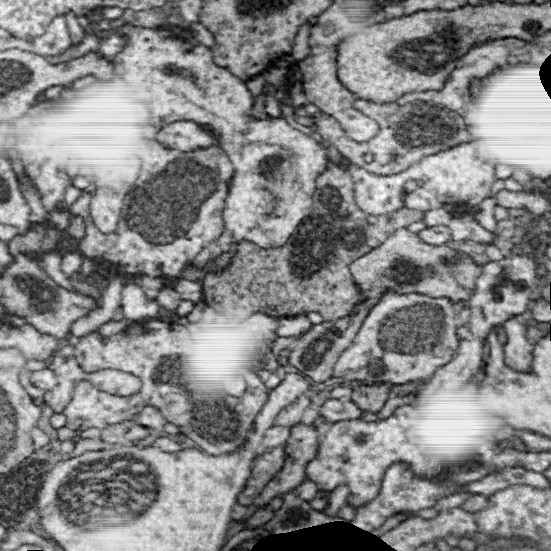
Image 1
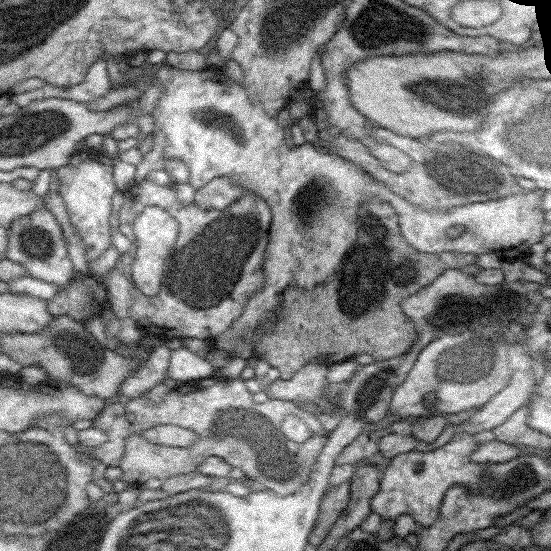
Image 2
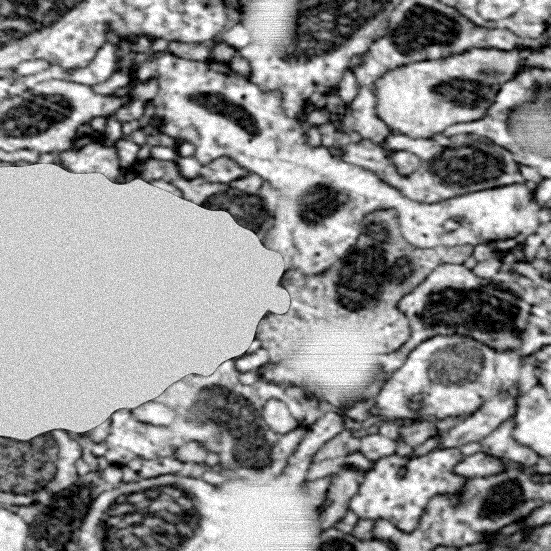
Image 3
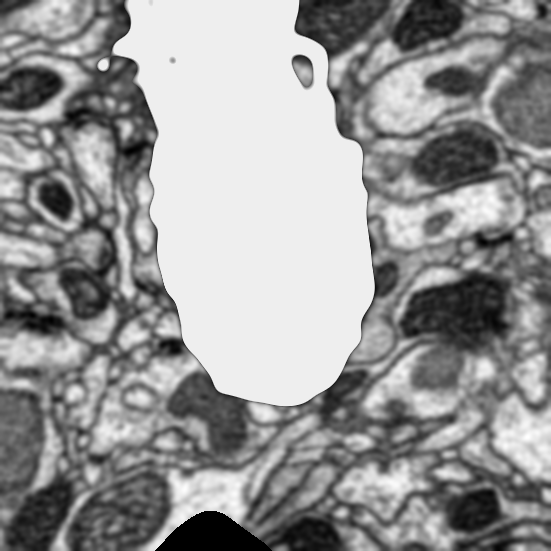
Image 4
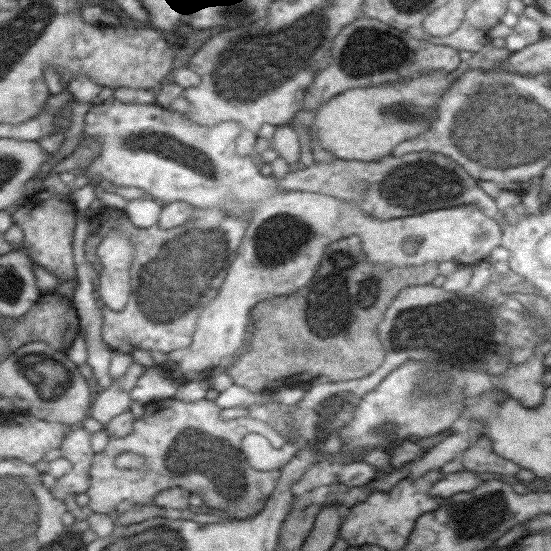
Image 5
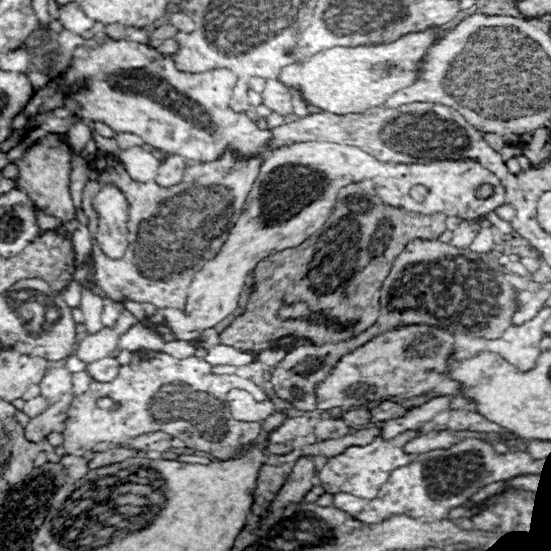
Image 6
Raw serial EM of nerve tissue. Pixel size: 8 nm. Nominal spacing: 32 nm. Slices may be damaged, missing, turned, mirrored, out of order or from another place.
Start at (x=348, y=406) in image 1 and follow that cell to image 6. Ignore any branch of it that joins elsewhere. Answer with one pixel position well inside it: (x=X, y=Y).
(x=328, y=429)

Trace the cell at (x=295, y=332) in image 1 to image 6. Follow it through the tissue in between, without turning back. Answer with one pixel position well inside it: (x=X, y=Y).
(x=270, y=358)

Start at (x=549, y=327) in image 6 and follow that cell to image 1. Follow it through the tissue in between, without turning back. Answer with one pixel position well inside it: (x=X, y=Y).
(x=543, y=312)

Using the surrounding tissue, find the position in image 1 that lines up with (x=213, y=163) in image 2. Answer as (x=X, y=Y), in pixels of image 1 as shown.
(x=175, y=109)

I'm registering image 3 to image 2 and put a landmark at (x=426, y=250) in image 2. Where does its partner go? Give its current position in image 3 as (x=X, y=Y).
(x=422, y=247)

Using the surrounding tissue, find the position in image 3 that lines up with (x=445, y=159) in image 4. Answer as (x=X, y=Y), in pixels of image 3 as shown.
(x=456, y=166)

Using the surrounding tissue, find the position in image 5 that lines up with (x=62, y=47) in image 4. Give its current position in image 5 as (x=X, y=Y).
(x=25, y=129)

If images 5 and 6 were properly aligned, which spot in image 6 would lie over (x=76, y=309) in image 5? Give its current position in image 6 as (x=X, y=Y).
(x=73, y=252)

